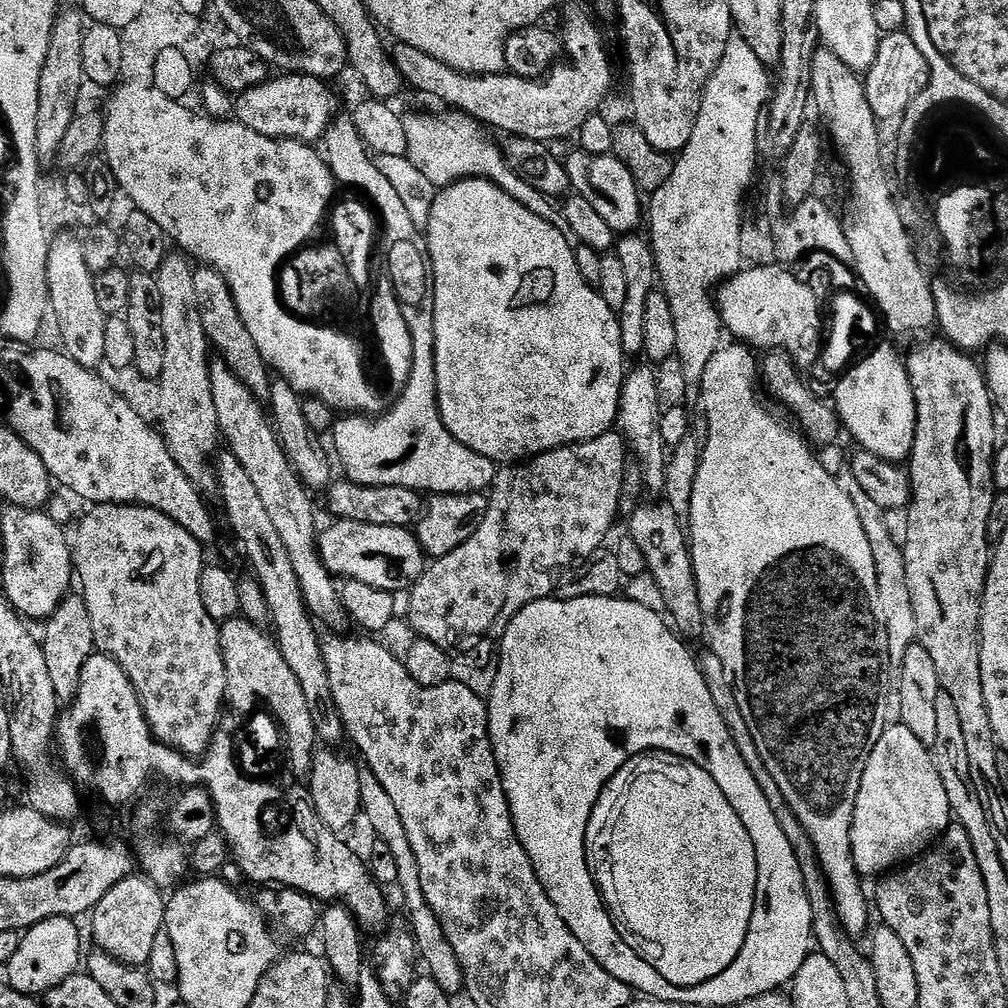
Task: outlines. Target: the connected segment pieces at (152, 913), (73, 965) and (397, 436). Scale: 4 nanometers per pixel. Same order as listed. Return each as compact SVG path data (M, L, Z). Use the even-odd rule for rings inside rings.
M132 874L123 879L103 896L93 908L92 936L99 951L126 966L142 968L151 958L158 934L163 931L167 901L163 891L148 878Z
M55 916L32 925L21 935L24 937L21 938L16 953L9 958L8 970L6 970L6 980L16 980L15 986L12 987L14 990L20 991L22 988L28 988L25 996L36 996L32 988L41 988L45 994L59 986L64 979L68 979L78 972L82 964L82 954L80 958L80 932L76 929L76 924L77 921L71 916Z
M416 324L416 336L420 336L420 340L416 340L412 345L412 369L408 374L408 381L399 391L403 394L404 400L396 397L395 401L400 404L400 408L392 404L396 412L389 407L392 420L384 424L384 440L380 440L380 444L384 444L384 448L380 448L380 452L384 452L384 456L380 456L380 460L384 460L384 464L380 464L380 472L384 472L384 476L380 476L380 480L372 480L372 487L402 487L404 484L416 484L416 492L421 494L424 494L427 488L440 488L438 495L487 493L496 480L498 466L494 461L487 460L477 452L462 446L446 430L436 401L434 344L428 344L428 340L424 340L428 332L424 332L420 324Z

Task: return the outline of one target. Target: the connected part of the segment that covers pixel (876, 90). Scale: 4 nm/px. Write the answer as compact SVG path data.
M907 31L893 32L885 35L878 46L878 54L874 58L872 67L863 77L864 93L870 104L870 110L875 114L877 121L892 120L903 117L917 95L923 93L930 84L930 65L920 53L916 41Z

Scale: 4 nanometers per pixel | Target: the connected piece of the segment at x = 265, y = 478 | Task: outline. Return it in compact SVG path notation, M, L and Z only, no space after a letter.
M213 363L211 369L212 393L218 422L224 420L222 428L228 428L227 436L232 436L232 442L227 447L230 449L236 444L231 452L240 452L238 462L242 464L242 469L246 470L247 477L256 480L254 487L260 488L260 496L264 496L264 504L268 504L272 520L276 520L278 538L289 555L309 615L313 621L320 624L329 624L332 628L342 627L346 624L344 607L336 597L336 580L320 560L317 550L318 527L316 528L316 516L312 513L312 502L308 498L309 491L300 483L286 454L282 452L282 446L279 445L265 409L263 412L259 402L255 400L257 397L225 363Z

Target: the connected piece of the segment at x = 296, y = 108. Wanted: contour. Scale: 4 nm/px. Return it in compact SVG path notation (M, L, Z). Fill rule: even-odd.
M287 73L274 76L239 93L233 101L233 117L237 123L263 137L314 144L323 136L338 110L336 98L327 86L323 79L310 75Z

